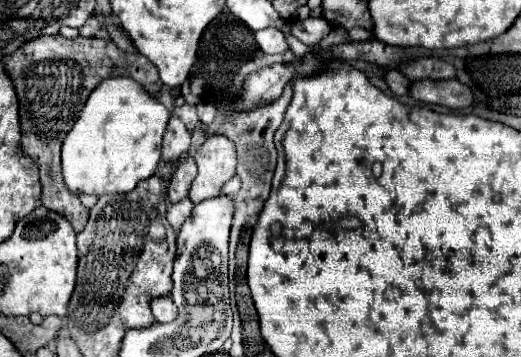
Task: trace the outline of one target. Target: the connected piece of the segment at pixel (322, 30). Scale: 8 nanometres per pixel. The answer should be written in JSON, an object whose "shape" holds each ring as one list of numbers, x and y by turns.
{"shape":[[310,16,306,20,296,20,290,24,290,32,306,46,318,46,330,30,332,26,324,20,324,16]]}

